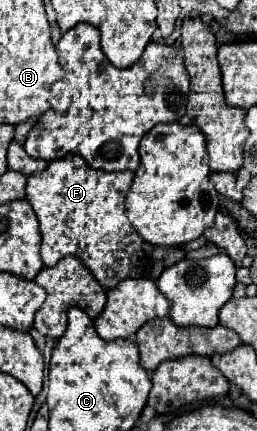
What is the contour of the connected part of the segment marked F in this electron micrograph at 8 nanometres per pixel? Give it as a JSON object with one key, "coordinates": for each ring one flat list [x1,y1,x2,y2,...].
{"coordinates":[[79,155,55,159,45,171,29,175,25,191,39,219,43,235,41,259,45,267,53,267,67,255,77,257,105,289,115,287,127,277,139,275,145,259,143,239,135,233,125,215,125,195,131,181,133,171,97,171]]}

